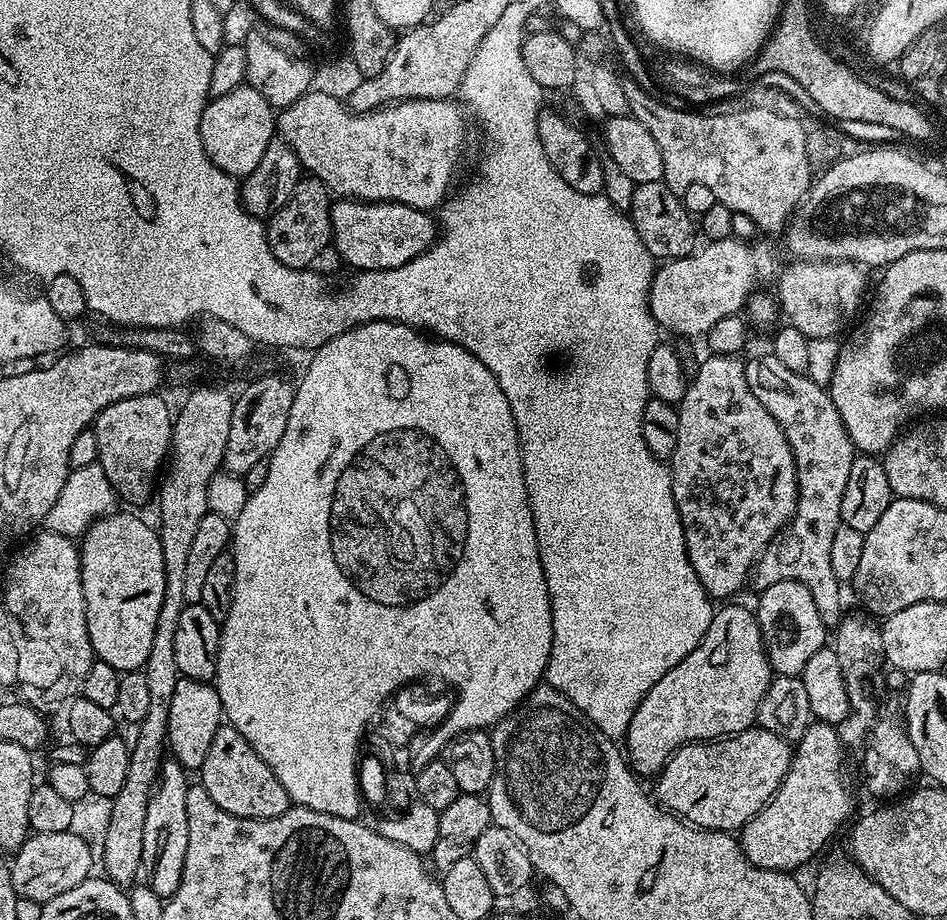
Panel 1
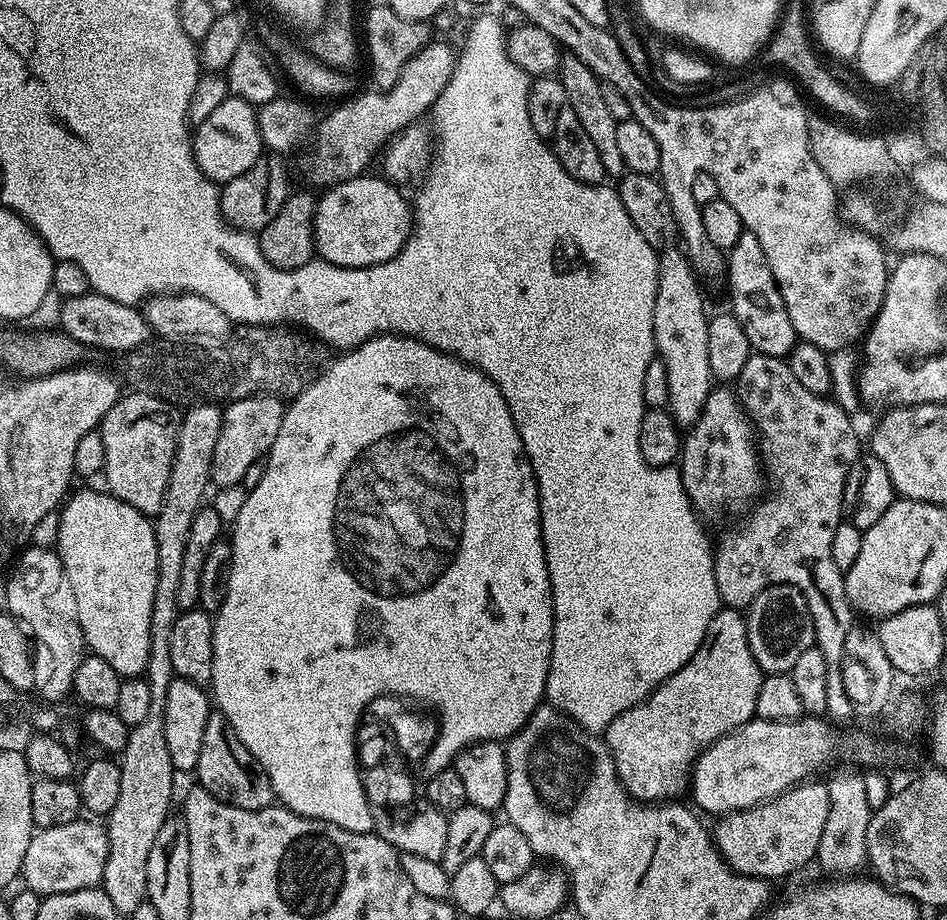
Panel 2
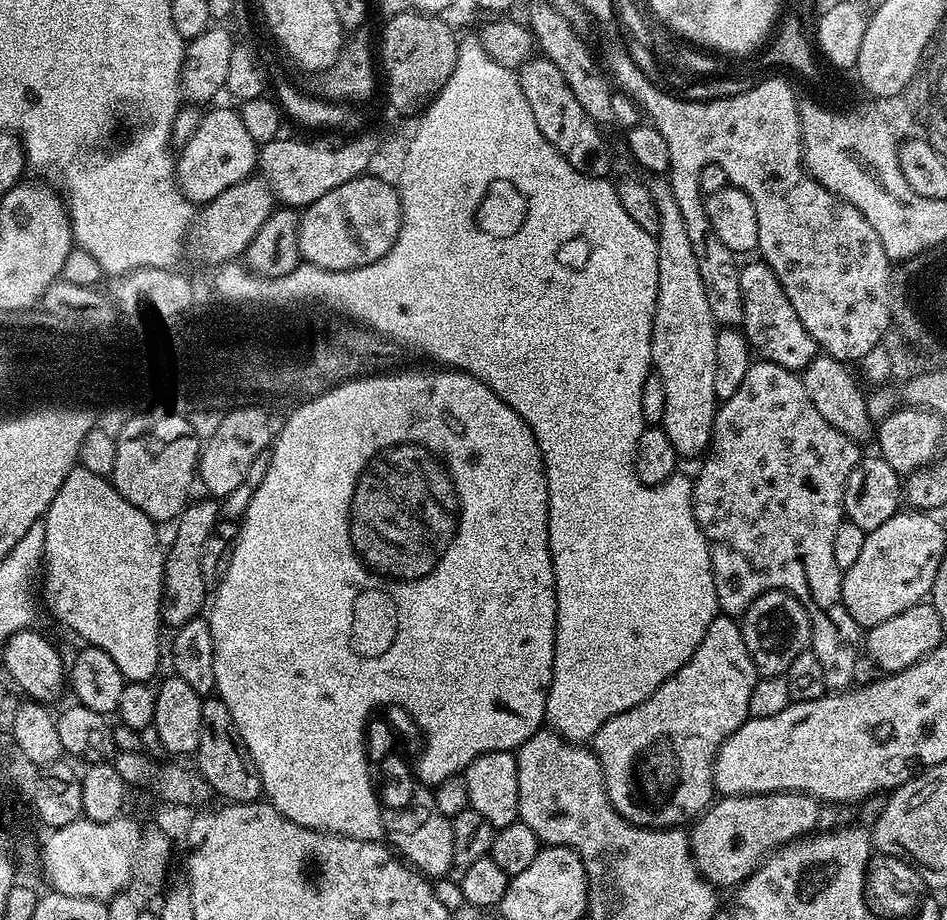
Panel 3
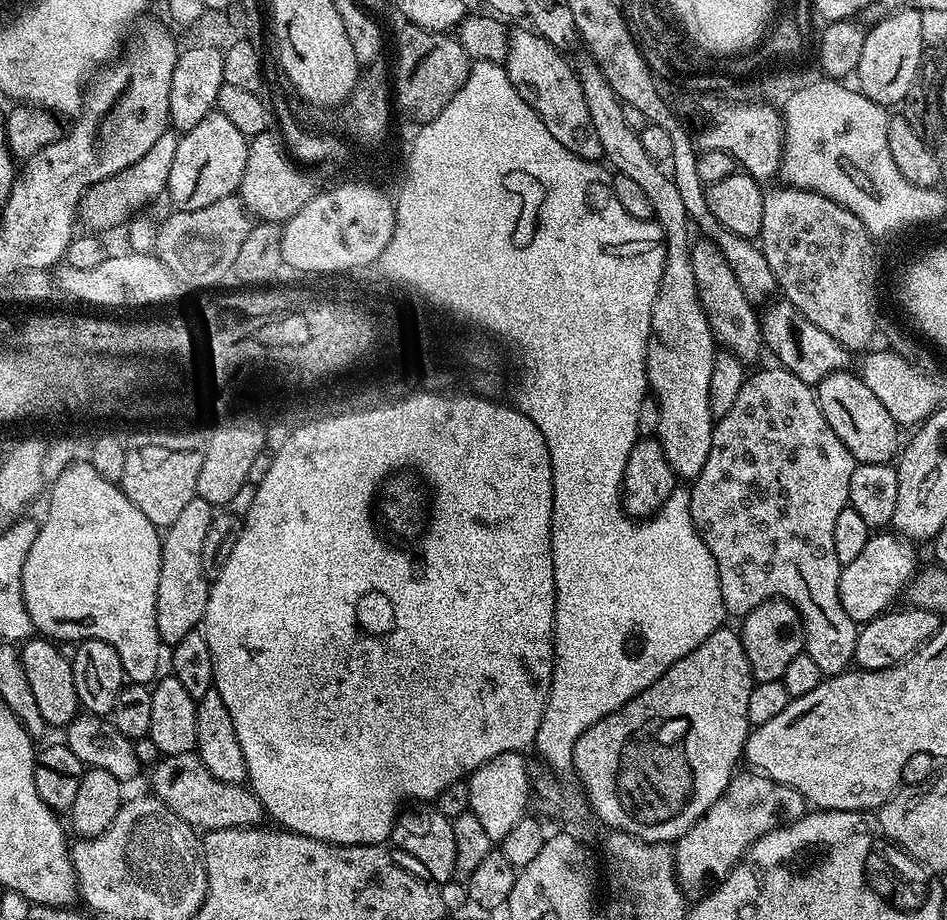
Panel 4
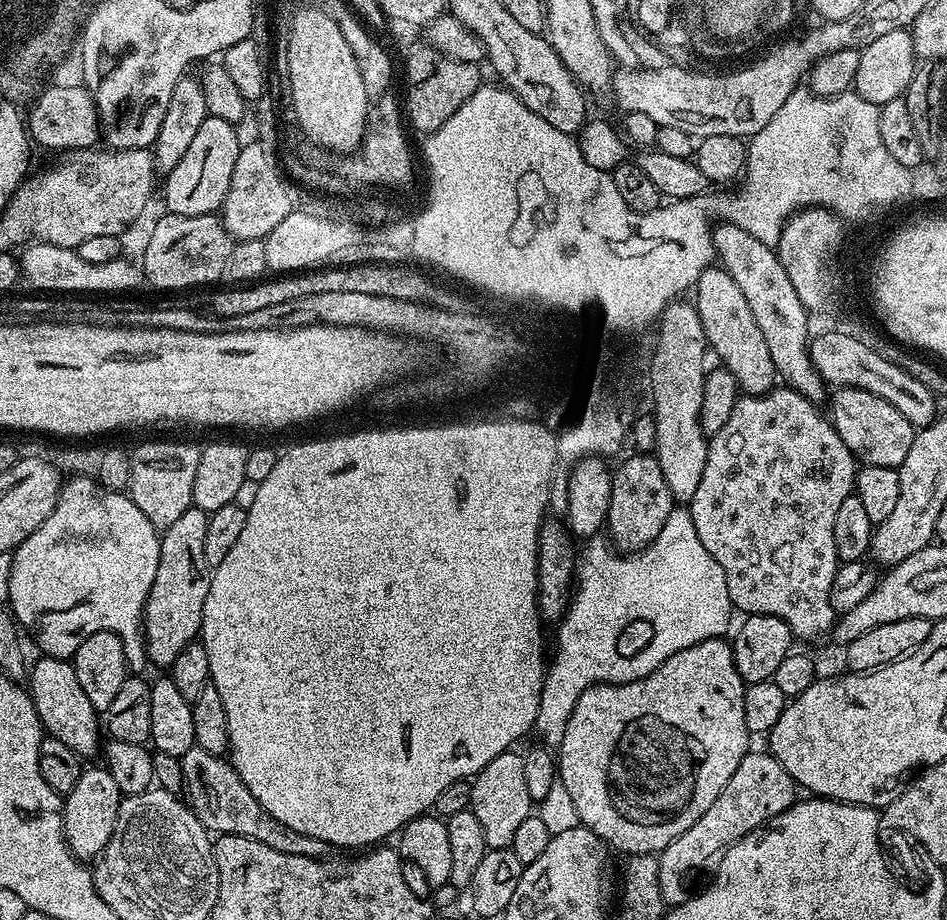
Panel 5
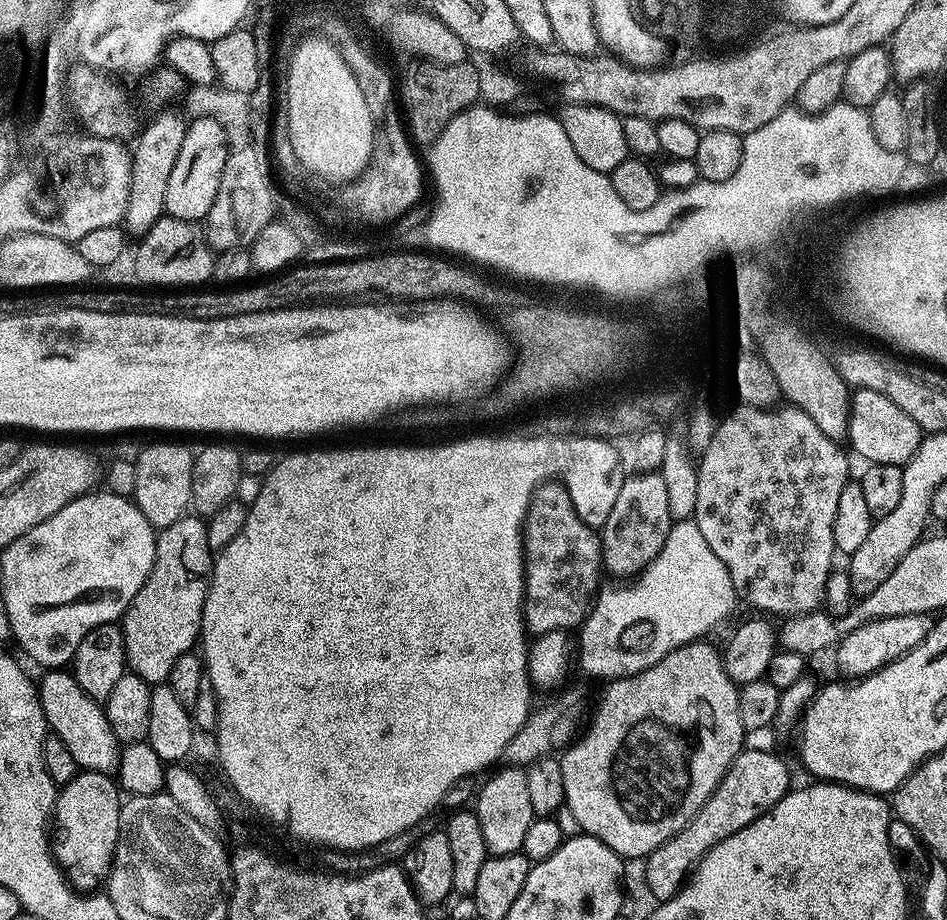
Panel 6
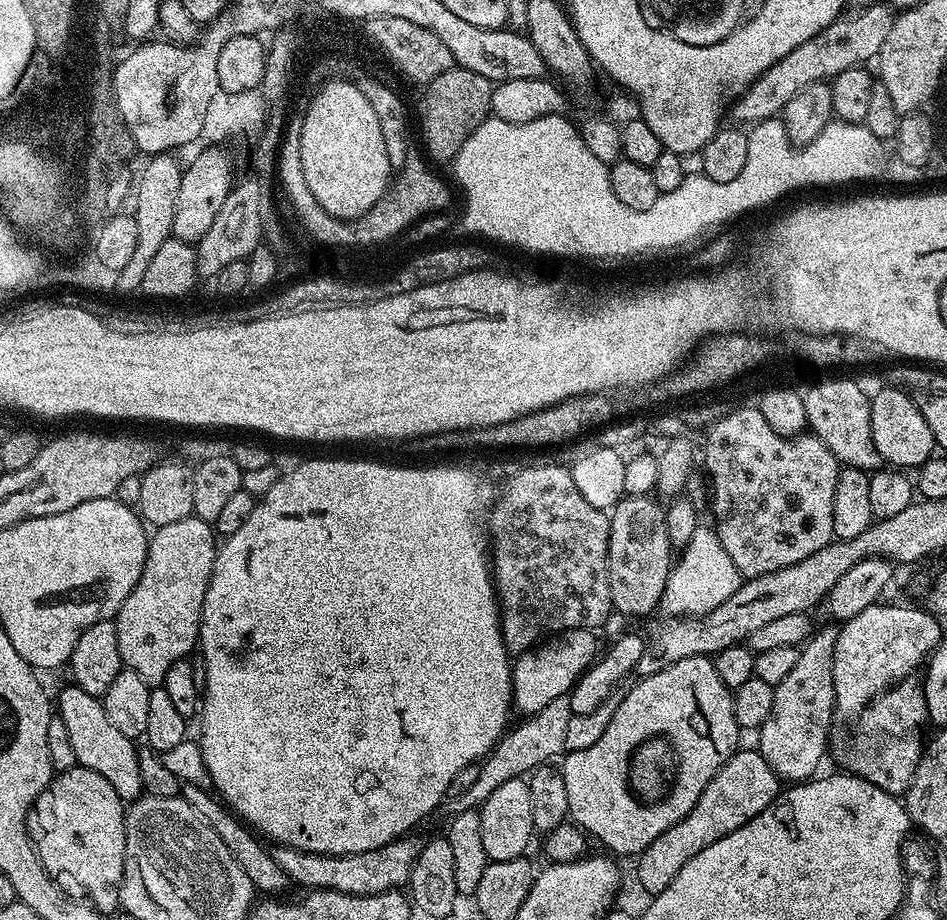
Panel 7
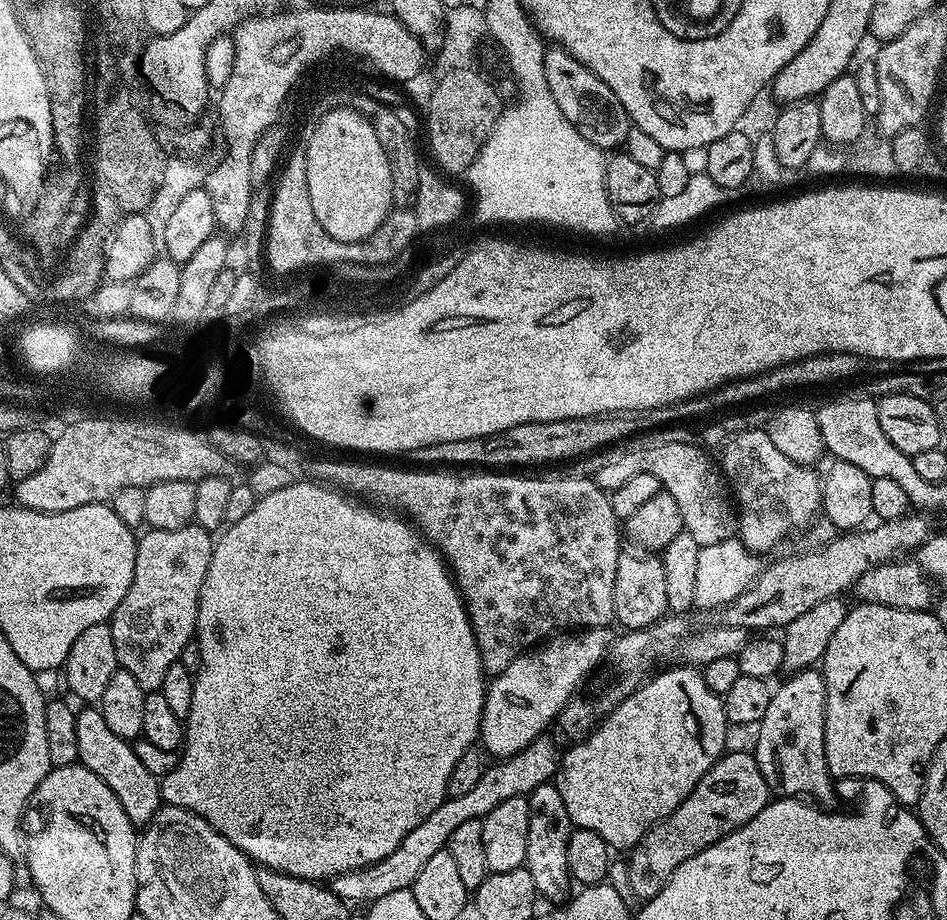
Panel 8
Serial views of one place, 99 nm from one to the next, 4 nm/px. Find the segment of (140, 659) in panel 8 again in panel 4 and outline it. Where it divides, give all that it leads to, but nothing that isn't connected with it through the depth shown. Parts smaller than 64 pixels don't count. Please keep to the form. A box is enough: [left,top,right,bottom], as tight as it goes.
[156,496,214,646]

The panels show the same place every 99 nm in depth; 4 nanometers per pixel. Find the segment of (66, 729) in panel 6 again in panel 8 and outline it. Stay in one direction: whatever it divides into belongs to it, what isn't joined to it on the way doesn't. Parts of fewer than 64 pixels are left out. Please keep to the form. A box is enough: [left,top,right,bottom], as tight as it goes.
[76,706,162,826]

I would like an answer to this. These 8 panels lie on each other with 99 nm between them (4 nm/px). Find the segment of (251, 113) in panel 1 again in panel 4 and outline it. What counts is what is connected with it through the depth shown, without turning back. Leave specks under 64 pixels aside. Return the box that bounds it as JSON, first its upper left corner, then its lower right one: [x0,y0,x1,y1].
[166,110,249,212]

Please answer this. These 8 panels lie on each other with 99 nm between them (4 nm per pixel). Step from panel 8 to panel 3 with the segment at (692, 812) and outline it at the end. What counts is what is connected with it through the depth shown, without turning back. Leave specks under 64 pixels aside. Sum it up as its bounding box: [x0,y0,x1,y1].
[690,792,819,889]

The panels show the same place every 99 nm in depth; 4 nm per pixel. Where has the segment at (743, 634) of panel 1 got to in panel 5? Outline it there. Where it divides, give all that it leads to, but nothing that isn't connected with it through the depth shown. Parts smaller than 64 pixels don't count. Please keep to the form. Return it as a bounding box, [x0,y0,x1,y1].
[558,638,750,858]

